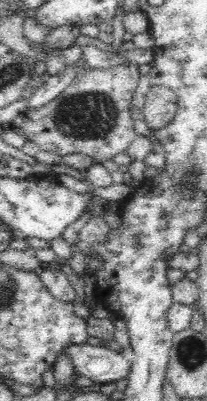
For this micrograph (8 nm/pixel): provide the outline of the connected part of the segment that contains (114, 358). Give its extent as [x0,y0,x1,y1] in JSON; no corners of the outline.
[63,344,132,383]

